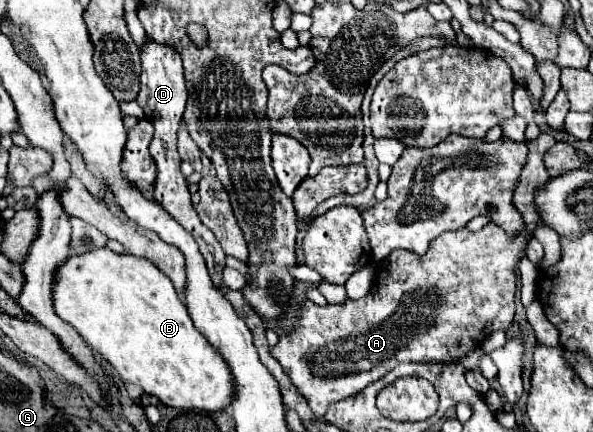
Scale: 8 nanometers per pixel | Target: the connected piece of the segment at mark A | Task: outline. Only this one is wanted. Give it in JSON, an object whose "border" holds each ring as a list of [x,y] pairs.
{"border":[[[542,132],[536,140],[526,142],[530,154],[528,154],[526,166],[524,166],[520,178],[518,178],[518,184],[516,184],[514,196],[512,196],[514,206],[516,206],[516,210],[522,214],[522,222],[524,222],[524,230],[522,230],[520,234],[508,236],[498,224],[486,224],[486,226],[484,226],[482,230],[478,230],[478,232],[470,232],[468,228],[462,228],[462,230],[456,230],[456,232],[446,232],[446,234],[434,238],[434,240],[430,242],[430,246],[428,246],[428,252],[422,254],[422,256],[420,256],[420,254],[414,254],[414,252],[410,252],[410,250],[394,250],[394,252],[384,260],[384,264],[378,264],[374,286],[372,286],[372,290],[370,290],[364,298],[360,298],[360,300],[348,300],[348,302],[344,302],[344,304],[328,304],[328,306],[318,306],[318,304],[306,300],[306,302],[302,304],[298,328],[296,328],[290,336],[282,336],[280,342],[270,350],[270,354],[282,364],[284,372],[290,376],[290,380],[292,380],[292,384],[298,388],[298,392],[302,392],[304,396],[318,396],[318,394],[314,394],[314,392],[326,392],[326,390],[328,390],[328,392],[332,392],[332,398],[336,398],[336,402],[338,402],[338,400],[344,400],[344,398],[348,398],[348,396],[358,394],[358,390],[362,390],[362,388],[368,386],[370,382],[374,382],[374,380],[378,380],[378,378],[384,378],[384,376],[386,376],[390,370],[394,370],[398,364],[404,364],[404,362],[458,362],[466,352],[478,348],[478,344],[480,344],[488,334],[492,334],[494,330],[508,330],[508,326],[510,326],[510,322],[512,322],[512,318],[514,318],[516,268],[518,268],[520,260],[526,256],[526,246],[528,246],[530,238],[534,236],[534,228],[536,228],[536,224],[538,224],[538,214],[534,214],[534,190],[536,190],[538,186],[542,186],[542,182],[546,182],[546,178],[550,178],[550,174],[548,174],[548,170],[546,170],[546,166],[544,166],[544,154],[546,154],[546,150],[550,150],[554,144],[556,144],[554,136],[550,136],[550,134],[546,134],[546,132]]]}

